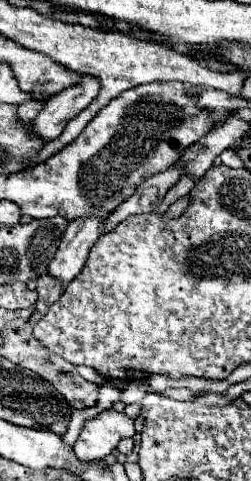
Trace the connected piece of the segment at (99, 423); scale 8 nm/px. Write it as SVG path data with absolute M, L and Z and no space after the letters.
M106 410L84 424L74 452L80 462L100 462L104 460L124 436L134 436L134 420L124 412Z

